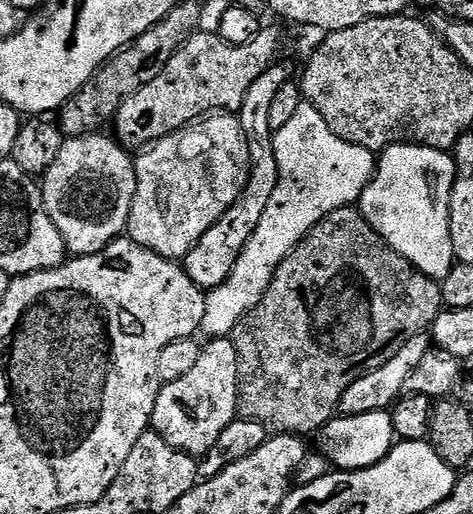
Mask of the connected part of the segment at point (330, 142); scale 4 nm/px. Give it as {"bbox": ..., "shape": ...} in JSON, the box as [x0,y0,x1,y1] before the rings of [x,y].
{"bbox":[199,104,378,339],"shape":[[[301,104],[298,112],[290,116],[286,128],[275,131],[272,152],[276,157],[276,187],[270,196],[270,204],[266,204],[266,212],[262,212],[262,220],[258,220],[230,276],[218,288],[207,291],[204,300],[204,315],[199,329],[201,335],[205,334],[205,339],[226,338],[231,335],[232,329],[262,300],[280,261],[310,233],[312,227],[317,226],[326,216],[330,216],[330,212],[341,210],[343,206],[359,203],[362,192],[372,181],[378,161],[373,151],[342,140],[329,126],[325,126],[319,120],[314,121],[314,111],[307,104]]]}

